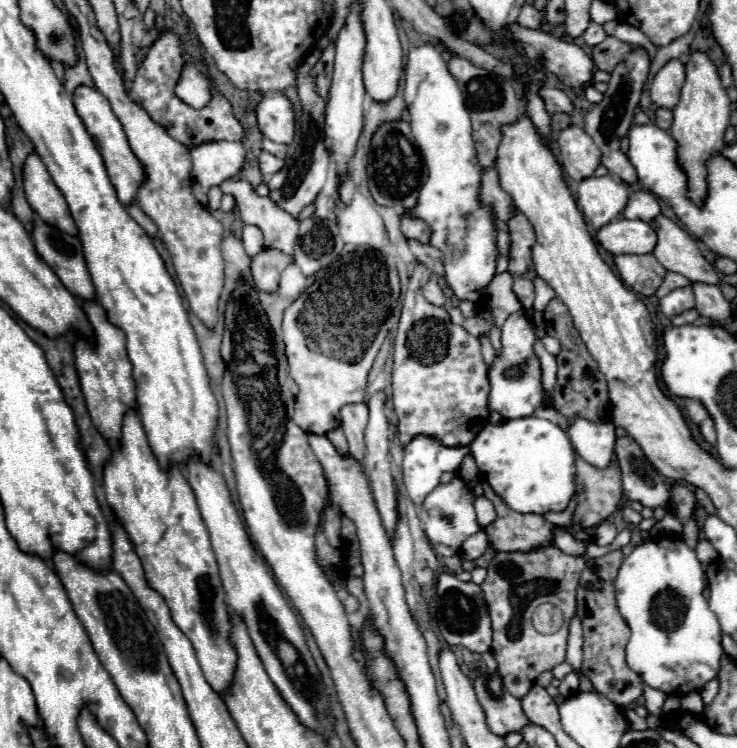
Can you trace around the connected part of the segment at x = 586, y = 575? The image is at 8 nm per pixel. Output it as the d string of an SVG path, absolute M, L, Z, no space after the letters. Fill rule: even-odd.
M612 551L600 559L586 559L586 569L580 575L578 585L578 617L584 627L584 661L580 673L594 685L598 693L604 693L614 705L626 709L638 697L644 695L644 683L626 663L626 643L630 629L616 607L614 579L622 565L622 551Z

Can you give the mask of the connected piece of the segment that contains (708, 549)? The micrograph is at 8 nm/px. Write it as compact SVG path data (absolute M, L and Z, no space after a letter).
M702 539L702 541L698 541L698 545L696 545L696 553L698 553L698 559L704 563L704 565L708 565L708 563L714 563L716 559L718 559L718 553L716 553L716 549L706 541L706 539Z

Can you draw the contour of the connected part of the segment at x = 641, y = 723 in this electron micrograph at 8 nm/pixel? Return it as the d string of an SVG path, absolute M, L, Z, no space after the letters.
M626 709L624 715L626 715L626 719L628 719L628 729L632 729L632 731L646 731L646 729L650 729L648 723L646 723L646 719L638 717L638 715L634 713L634 709Z

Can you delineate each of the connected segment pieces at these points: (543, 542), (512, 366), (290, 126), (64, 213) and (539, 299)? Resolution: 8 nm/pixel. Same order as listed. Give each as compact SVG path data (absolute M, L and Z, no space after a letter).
M482 481L482 489L484 497L494 503L494 509L498 513L496 521L484 529L494 551L526 553L554 543L554 525L550 521L546 521L542 515L522 515L512 511L486 481Z
M520 309L512 313L502 325L502 349L492 361L488 369L490 381L490 397L488 409L498 411L504 419L518 419L532 415L538 407L544 405L544 391L542 391L542 369L534 353L536 333L530 325L528 315Z
M268 93L262 97L258 109L258 127L264 137L274 143L292 143L296 133L294 107L284 93Z
M30 153L26 157L22 167L22 179L26 199L30 207L38 213L38 217L42 221L48 221L50 225L56 225L58 229L64 229L64 233L76 235L78 229L68 211L68 205L36 153Z
M534 277L532 283L534 283L534 289L536 289L534 311L544 311L546 305L548 305L548 301L554 297L554 291L552 291L552 287L550 287L546 281L542 281L540 277Z

